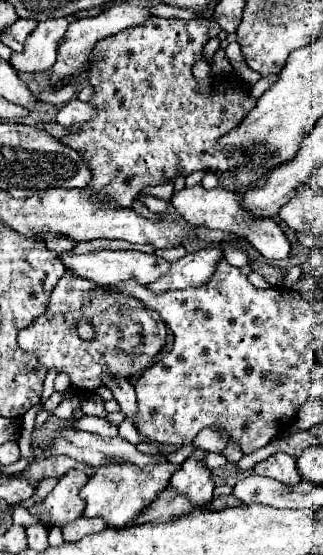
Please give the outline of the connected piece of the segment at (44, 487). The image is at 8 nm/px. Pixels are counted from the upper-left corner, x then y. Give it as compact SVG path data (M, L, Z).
M53 478L47 479L46 481L41 481L38 486L35 487L35 494L33 494L33 496L29 500L25 500L19 503L19 505L25 508L30 508L39 500L43 500L47 496L47 494L51 492L51 490L55 487L57 482L58 480Z

